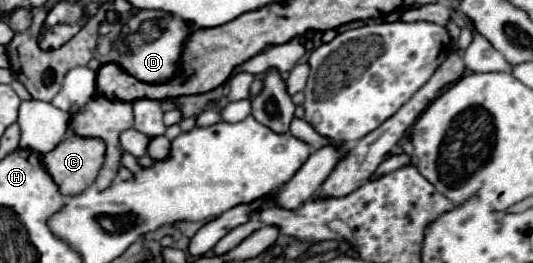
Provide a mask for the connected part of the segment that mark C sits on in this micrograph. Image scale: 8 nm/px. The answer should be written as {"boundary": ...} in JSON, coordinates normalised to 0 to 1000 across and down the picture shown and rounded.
{"boundary":[[[135,513],[135,521],[124,521],[120,536],[113,536],[105,551],[105,567],[98,567],[94,582],[83,582],[79,589],[79,627],[86,635],[90,665],[109,703],[113,734],[116,741],[135,741],[135,734],[150,734],[150,726],[165,719],[176,696],[176,681],[180,681],[180,665],[184,665],[184,650],[195,620],[195,574],[199,574],[195,536],[176,529],[176,521]]]}

